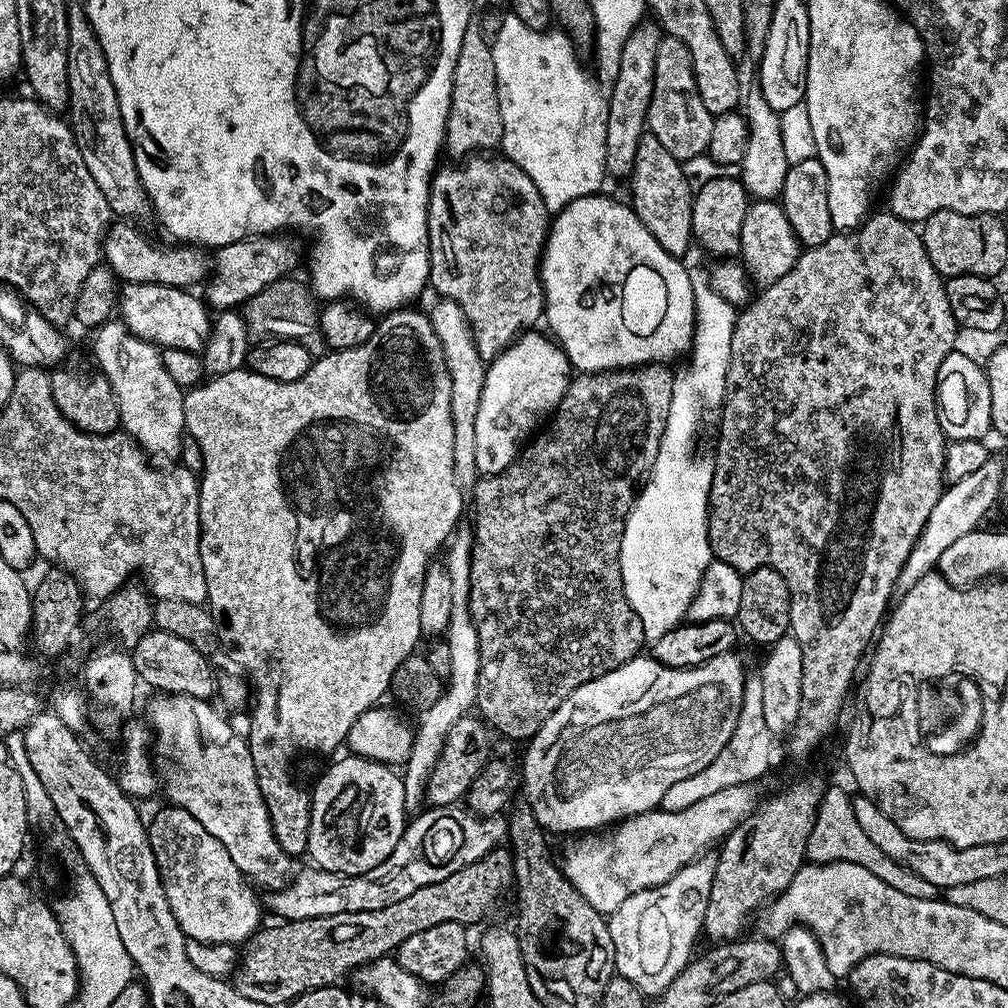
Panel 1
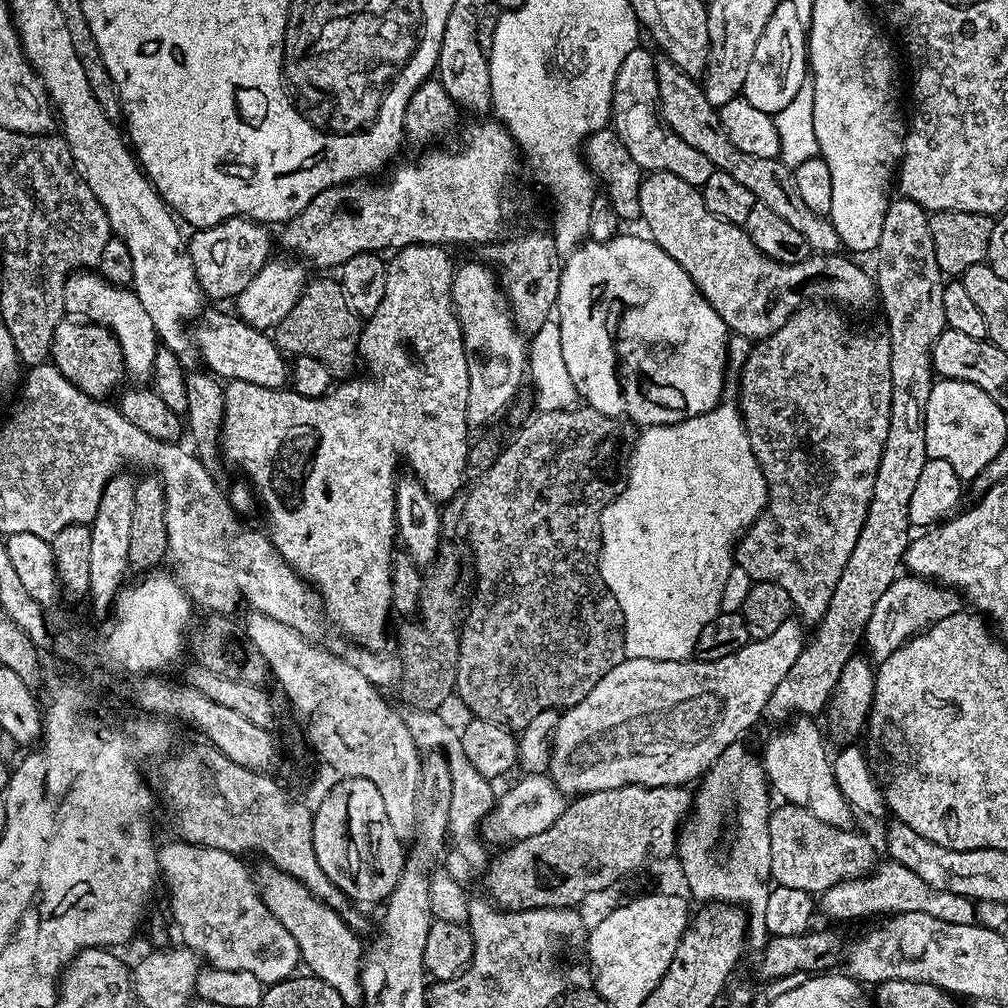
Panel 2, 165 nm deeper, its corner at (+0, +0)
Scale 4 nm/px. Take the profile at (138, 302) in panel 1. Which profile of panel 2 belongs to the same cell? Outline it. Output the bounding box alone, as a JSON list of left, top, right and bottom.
[194,312,290,388]

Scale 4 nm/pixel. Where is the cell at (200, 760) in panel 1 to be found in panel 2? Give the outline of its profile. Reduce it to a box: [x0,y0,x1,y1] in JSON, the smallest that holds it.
[254,862,362,1006]

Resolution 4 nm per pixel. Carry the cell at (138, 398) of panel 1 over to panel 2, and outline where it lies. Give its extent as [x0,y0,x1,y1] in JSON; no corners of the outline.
[64,270,158,382]

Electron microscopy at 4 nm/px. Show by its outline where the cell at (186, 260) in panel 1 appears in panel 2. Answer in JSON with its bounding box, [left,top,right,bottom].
[186,216,274,301]

